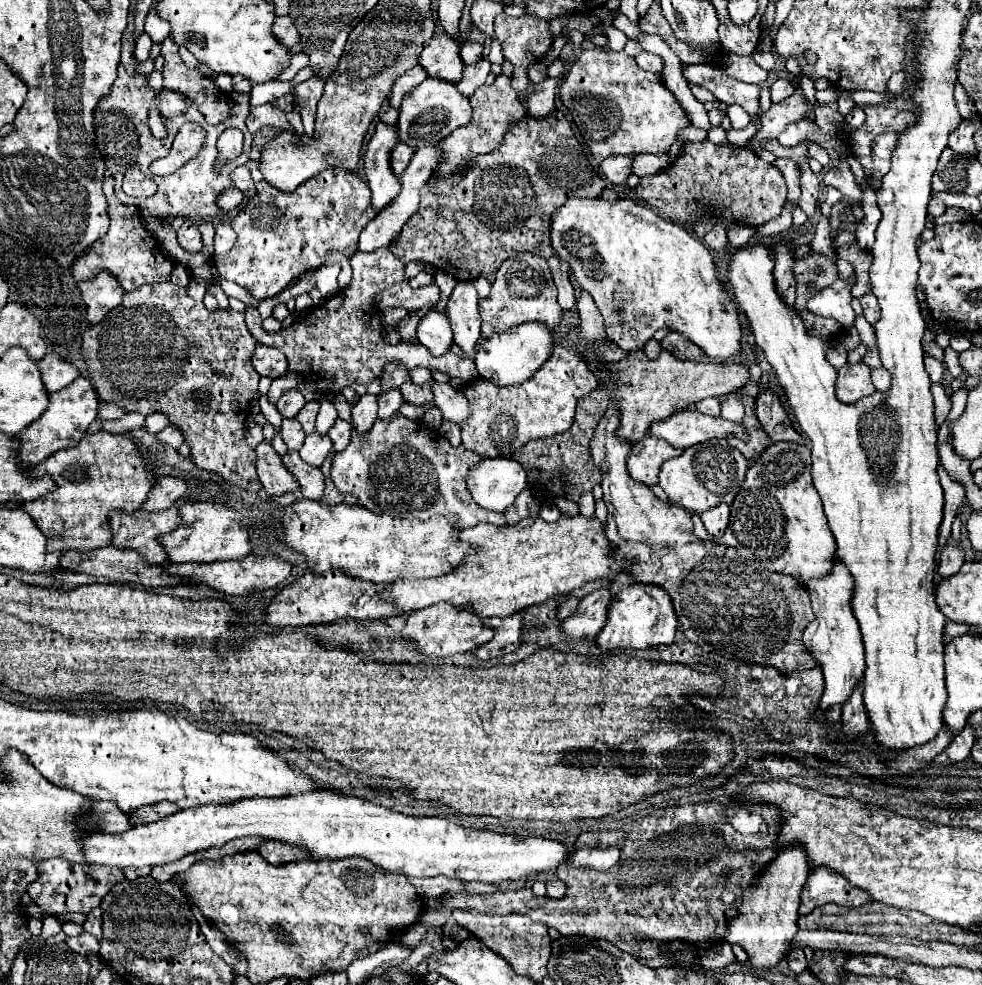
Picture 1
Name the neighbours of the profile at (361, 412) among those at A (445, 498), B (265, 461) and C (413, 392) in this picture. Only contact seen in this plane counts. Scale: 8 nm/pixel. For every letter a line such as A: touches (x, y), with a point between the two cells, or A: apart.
A: touches (367, 431)
B: apart
C: apart

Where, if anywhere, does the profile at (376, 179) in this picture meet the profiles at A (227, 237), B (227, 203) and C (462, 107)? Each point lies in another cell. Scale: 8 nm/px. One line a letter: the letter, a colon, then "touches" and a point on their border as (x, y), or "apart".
A: apart
B: apart
C: touches (397, 132)

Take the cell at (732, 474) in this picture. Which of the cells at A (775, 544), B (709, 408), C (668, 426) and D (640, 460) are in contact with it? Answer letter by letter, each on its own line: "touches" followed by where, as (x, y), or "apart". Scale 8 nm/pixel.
A: touches (741, 483)
B: apart
C: touches (706, 441)
D: touches (663, 463)

